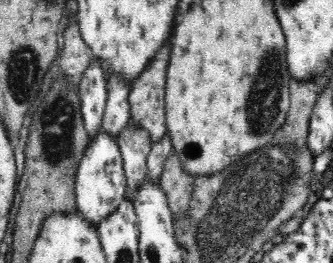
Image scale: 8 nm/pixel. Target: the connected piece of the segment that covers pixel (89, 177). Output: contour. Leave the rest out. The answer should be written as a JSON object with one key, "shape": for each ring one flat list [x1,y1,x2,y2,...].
{"shape":[[101,133,86,149,84,158,76,173,75,203,77,213,91,230,97,232,100,225,120,208,125,200,125,172,120,147,113,142,113,138]]}

